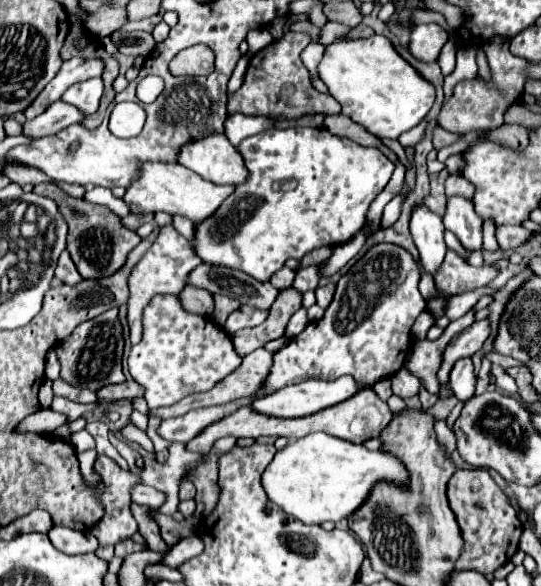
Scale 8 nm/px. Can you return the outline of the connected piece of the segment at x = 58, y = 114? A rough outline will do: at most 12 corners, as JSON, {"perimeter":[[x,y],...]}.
{"perimeter":[[55,101],[51,109],[25,121],[23,135],[55,135],[85,115],[73,105]]}

